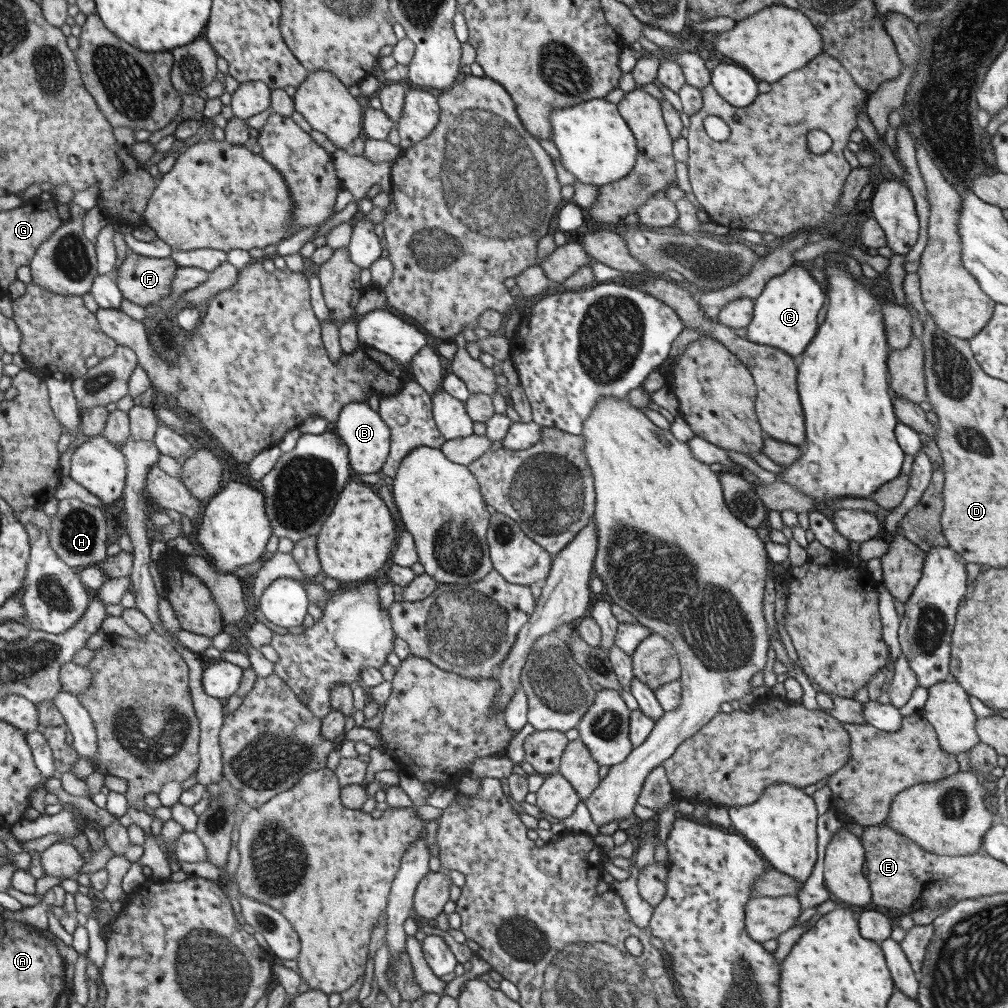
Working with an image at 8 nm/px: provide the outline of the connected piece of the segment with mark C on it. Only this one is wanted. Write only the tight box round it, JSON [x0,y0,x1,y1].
[746,265,826,359]

